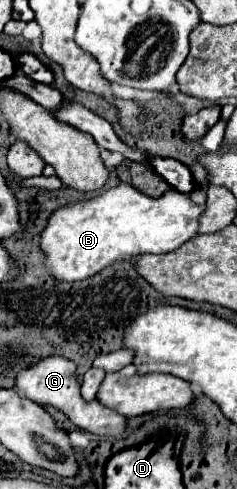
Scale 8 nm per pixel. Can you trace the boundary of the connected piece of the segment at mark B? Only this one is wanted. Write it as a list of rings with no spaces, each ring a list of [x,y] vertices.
[[[127,183],[105,189],[97,197],[63,205],[49,215],[39,235],[45,269],[57,281],[83,281],[127,257],[175,251],[197,235],[197,219],[203,209],[203,205],[191,203],[189,195],[175,189],[159,199],[147,197]]]

